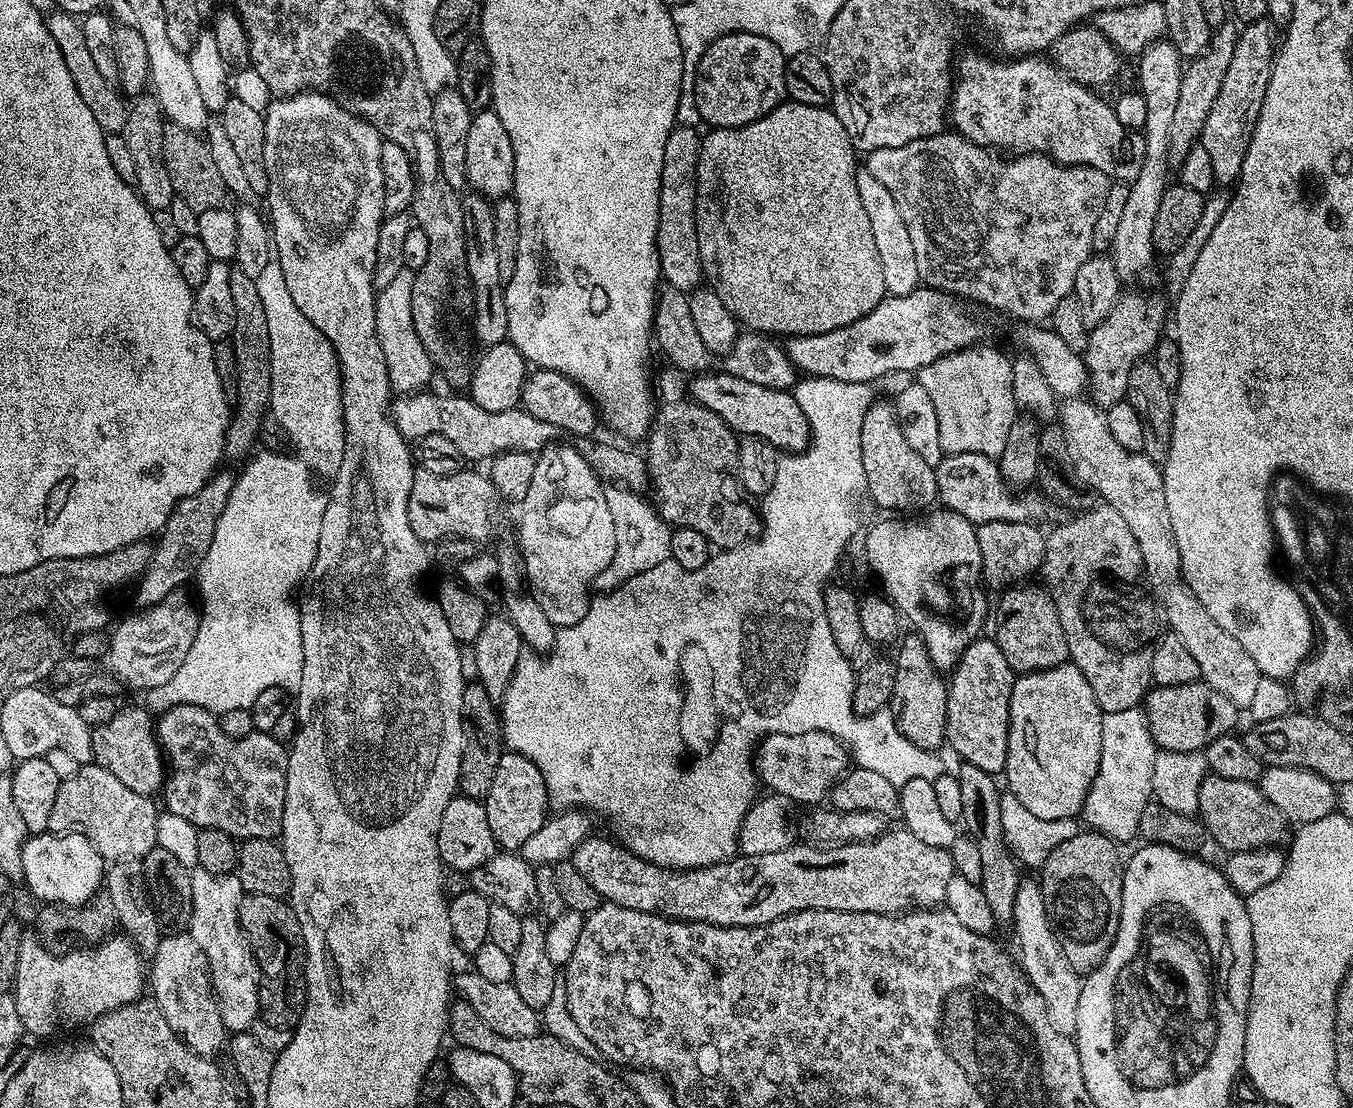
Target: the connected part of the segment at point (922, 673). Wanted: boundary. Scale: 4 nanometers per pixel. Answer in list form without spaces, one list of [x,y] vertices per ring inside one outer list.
[[[919,634],[906,636],[899,641],[895,649],[896,669],[891,707],[895,711],[896,722],[902,734],[914,746],[935,752],[943,749],[948,739],[948,684],[942,672],[931,661],[923,637]]]

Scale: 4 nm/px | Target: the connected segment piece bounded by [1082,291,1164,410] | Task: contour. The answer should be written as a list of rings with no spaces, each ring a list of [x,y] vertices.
[[[1125,291],[1114,310],[1089,331],[1088,345],[1082,355],[1088,368],[1090,399],[1097,408],[1107,410],[1127,397],[1130,370],[1154,351],[1156,343],[1162,339],[1163,328],[1164,312],[1158,305],[1148,304],[1146,293]]]

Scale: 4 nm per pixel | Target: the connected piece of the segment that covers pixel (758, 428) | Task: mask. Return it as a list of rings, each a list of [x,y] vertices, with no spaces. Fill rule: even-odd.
[[[723,370],[711,372],[693,379],[696,381],[692,384],[691,399],[706,406],[706,410],[714,410],[714,414],[731,426],[733,432],[762,438],[784,454],[802,452],[808,447],[812,431],[806,422],[806,414],[802,414],[802,406],[798,406],[791,391],[758,386],[758,382],[746,382],[746,378],[732,376]]]

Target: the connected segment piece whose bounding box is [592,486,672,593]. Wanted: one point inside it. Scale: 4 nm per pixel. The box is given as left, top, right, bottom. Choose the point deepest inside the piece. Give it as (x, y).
(644, 538)

